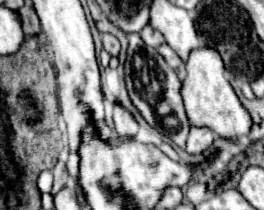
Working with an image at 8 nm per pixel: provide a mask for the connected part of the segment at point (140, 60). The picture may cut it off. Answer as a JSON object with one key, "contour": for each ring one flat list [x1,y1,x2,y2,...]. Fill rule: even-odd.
{"contour":[[128,34,128,58,126,58,126,86,134,106,140,110,144,120,154,126,158,132,166,134,180,148,186,148,186,138,190,132,190,122,184,112,184,102,180,96,180,80,176,72,166,64,156,48,150,48,142,42,138,34]]}

